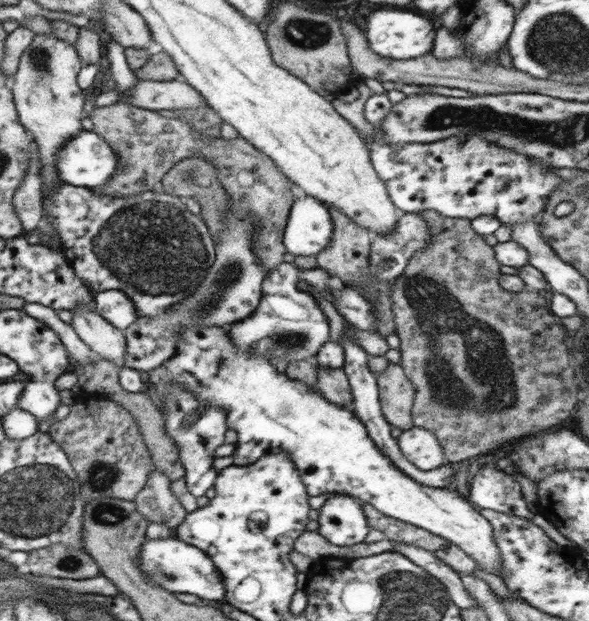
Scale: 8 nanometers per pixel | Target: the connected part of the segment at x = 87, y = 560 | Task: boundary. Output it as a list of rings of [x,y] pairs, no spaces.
[[[55,543],[31,550],[29,560],[22,567],[40,577],[90,579],[100,575],[99,565],[84,547]]]

